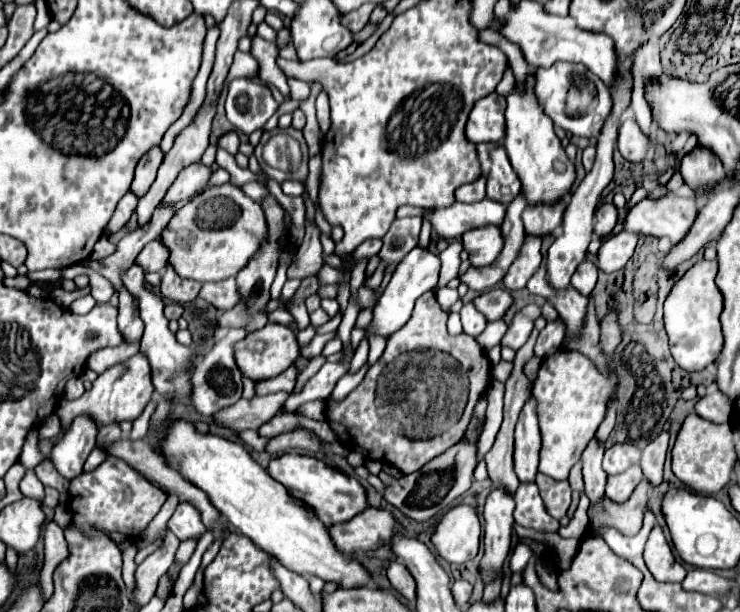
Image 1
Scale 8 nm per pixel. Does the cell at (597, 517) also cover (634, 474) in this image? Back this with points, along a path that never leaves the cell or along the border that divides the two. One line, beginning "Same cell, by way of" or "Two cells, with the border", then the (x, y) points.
Two cells, with the border (605, 498), (611, 499), (616, 503), (625, 503), (632, 496), (638, 483), (644, 478)

